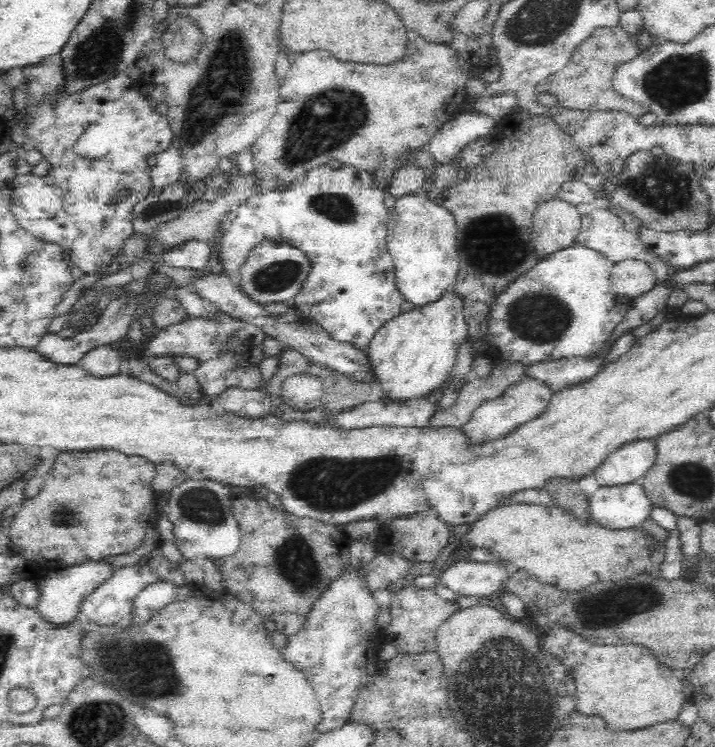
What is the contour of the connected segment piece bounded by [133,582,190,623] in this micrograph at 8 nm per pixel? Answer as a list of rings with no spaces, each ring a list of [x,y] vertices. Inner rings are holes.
[[[167,582],[150,584],[142,590],[134,602],[136,618],[134,623],[141,623],[149,618],[153,610],[162,608],[174,601],[179,601],[190,594],[190,586],[172,586]]]

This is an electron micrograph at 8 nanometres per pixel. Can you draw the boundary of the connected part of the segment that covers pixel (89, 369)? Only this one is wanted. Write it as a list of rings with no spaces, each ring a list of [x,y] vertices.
[[[108,345],[88,352],[78,363],[78,366],[90,376],[107,377],[125,369],[124,359],[120,351],[113,350]]]

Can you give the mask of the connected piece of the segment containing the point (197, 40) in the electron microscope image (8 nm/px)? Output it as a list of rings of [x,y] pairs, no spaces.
[[[178,18],[162,38],[165,56],[178,62],[197,54],[203,36],[195,24],[187,18]]]

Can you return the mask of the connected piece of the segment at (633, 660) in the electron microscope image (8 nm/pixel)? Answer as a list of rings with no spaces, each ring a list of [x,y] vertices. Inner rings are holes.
[[[554,628],[541,640],[544,648],[556,655],[556,658],[568,667],[574,667],[576,673],[575,693],[576,709],[584,714],[596,714],[604,720],[606,728],[610,730],[642,730],[660,722],[677,721],[682,708],[684,697],[681,693],[681,682],[677,673],[666,670],[658,662],[655,654],[648,648],[636,645],[608,645],[598,646],[588,644],[581,636],[564,628]]]

